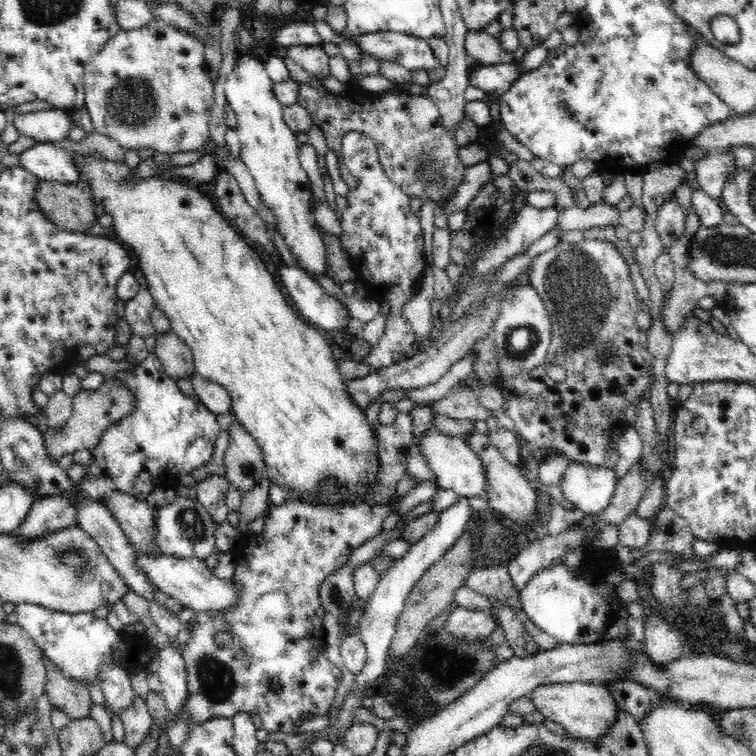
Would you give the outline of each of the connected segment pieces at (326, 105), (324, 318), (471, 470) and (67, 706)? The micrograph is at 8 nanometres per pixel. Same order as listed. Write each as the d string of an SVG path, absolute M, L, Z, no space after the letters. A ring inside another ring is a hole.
M302 83L299 86L297 103L309 112L314 126L319 126L322 130L328 148L336 153L340 176L350 189L357 185L357 180L353 178L343 164L341 140L344 135L352 131L364 133L374 140L379 154L379 161L382 163L386 177L392 183L398 185L409 197L415 196L416 198L422 198L422 200L427 198L440 205L465 177L466 166L458 157L459 146L456 139L454 139L454 135L459 132L446 129L446 126L442 125L439 110L428 94L410 95L410 93L400 91L399 93L384 95L364 91L360 87L356 89L351 83L343 93L339 94L328 91L317 84Z
M282 264L278 276L305 322L326 331L346 330L350 326L352 316L348 308L300 268Z
M434 429L429 430L425 437L419 442L421 446L421 456L428 463L428 466L435 472L437 485L439 488L453 490L462 497L478 496L486 494L486 467L478 458L478 455L462 439L438 433Z
M45 656L42 660L47 670L45 693L52 706L62 710L70 720L90 717L93 703L86 685L62 674Z

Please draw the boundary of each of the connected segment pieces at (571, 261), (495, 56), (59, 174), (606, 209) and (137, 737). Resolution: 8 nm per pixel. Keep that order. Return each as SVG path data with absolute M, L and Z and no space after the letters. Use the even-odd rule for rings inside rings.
M583 239L571 245L570 250L561 254L548 249L530 265L530 286L542 298L553 323L551 344L544 364L495 384L504 397L505 414L514 422L517 436L526 446L556 450L557 454L566 455L572 463L614 469L618 462L618 439L630 427L626 422L626 410L651 385L649 364L642 357L642 346L639 344L641 329L636 322L640 301L630 277L629 264L614 244L598 239ZM552 364L566 369L567 377L563 382L554 382L546 375L546 368Z
M484 29L481 31L468 30L465 36L466 52L470 63L479 65L498 65L516 62L510 52L506 52L497 37Z
M36 143L19 155L19 165L36 175L41 181L76 184L80 169L76 167L72 152L55 143Z
M609 203L591 204L587 209L579 211L570 211L564 209L562 214L559 214L558 231L562 236L568 232L568 228L580 226L581 228L603 227L603 226L619 226L620 210L616 205Z
M136 696L128 708L120 710L119 718L125 729L123 742L131 748L140 747L152 730L153 718L147 708L146 701Z

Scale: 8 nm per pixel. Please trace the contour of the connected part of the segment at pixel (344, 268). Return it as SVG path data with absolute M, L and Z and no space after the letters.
M316 226L318 227L318 231L320 231L320 233L322 233L322 240L324 241L324 245L326 245L326 251L328 251L328 254L326 254L326 258L327 258L327 262L328 262L328 266L327 266L327 276L332 279L334 281L334 283L337 283L338 285L341 285L342 283L348 283L349 281L355 281L356 279L356 271L354 271L354 268L352 266L352 264L350 264L349 260L347 259L347 256L344 254L344 251L341 249L341 244L340 244L340 241L339 241L339 237L338 235L334 235L334 234L326 234L325 232L321 232L321 228L319 228L319 226Z

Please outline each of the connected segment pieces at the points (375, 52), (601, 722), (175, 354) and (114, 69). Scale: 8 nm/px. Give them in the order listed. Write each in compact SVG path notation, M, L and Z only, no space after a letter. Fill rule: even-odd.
M380 31L358 35L355 44L376 58L396 62L413 72L440 68L440 63L427 40L406 33Z
M597 683L540 684L526 697L544 714L544 718L562 724L567 735L587 740L597 740L600 736L604 736L604 732L608 732L608 728L616 722L616 716L620 712L620 707L616 705L610 689Z
M172 331L155 334L154 354L161 360L168 376L188 379L195 375L195 364L191 349Z
M154 17L144 28L121 28L87 63L81 94L83 106L92 118L93 130L116 140L125 151L150 148L168 155L192 152L210 138L209 118L215 83L208 76L209 72L202 41Z

